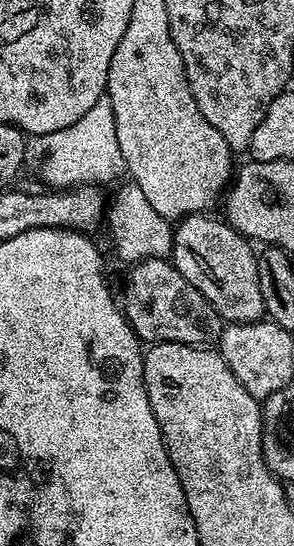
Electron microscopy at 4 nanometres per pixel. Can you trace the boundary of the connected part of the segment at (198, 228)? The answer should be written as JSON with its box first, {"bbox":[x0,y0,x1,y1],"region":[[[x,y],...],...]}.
{"bbox":[170,214,265,324],"region":[[[211,214],[185,216],[174,225],[171,238],[170,261],[176,270],[217,310],[224,321],[248,324],[264,319],[265,302],[261,298],[259,258],[252,241],[232,228],[226,219],[214,220]]]}

